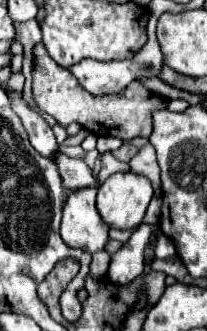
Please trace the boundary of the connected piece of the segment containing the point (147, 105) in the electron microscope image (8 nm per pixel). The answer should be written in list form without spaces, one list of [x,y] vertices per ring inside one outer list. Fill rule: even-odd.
[[[42,43],[34,49],[36,67],[34,67],[34,101],[40,111],[52,115],[62,127],[68,123],[80,123],[84,129],[94,131],[96,135],[112,135],[120,137],[122,141],[130,141],[134,137],[150,137],[152,133],[152,111],[166,109],[166,97],[146,91],[138,81],[132,81],[124,91],[116,95],[100,95],[94,97],[86,93],[76,77],[58,63],[52,63],[46,47]]]

